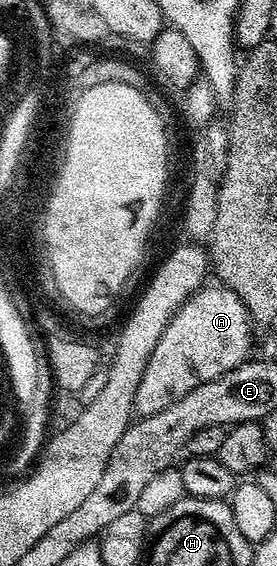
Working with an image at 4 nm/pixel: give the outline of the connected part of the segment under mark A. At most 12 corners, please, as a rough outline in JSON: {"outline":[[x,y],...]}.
{"outline":[[205,285],[172,315],[136,389],[162,412],[249,361],[254,323]]}

